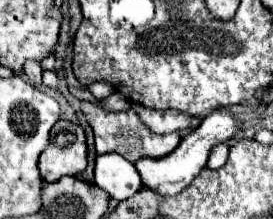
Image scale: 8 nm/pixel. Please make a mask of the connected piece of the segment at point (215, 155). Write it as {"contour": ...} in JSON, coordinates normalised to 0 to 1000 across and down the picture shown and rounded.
{"contour":[[[817,653],[817,662],[791,662],[777,671],[769,689],[769,717],[762,717],[762,772],[806,772],[835,726],[835,662]]]}

